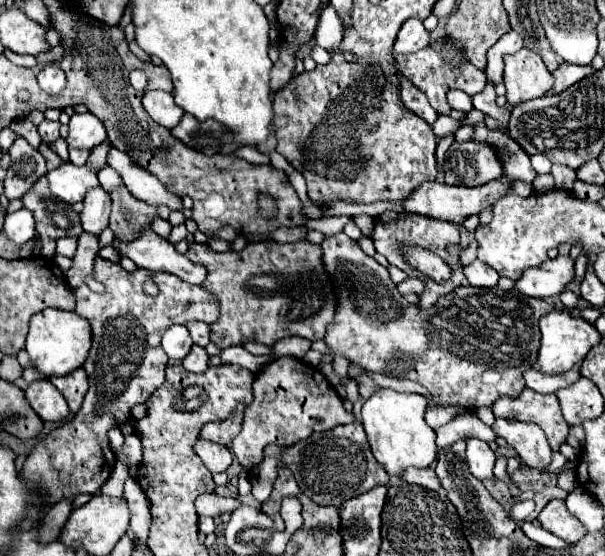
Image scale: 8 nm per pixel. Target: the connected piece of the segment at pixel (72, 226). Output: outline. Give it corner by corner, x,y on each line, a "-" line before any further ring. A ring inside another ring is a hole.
39,178
35,186
21,198
25,208
35,216
37,232
43,242
41,254
51,258
55,254
55,240
61,236
81,236
81,220
73,206
57,200
47,186
47,178

